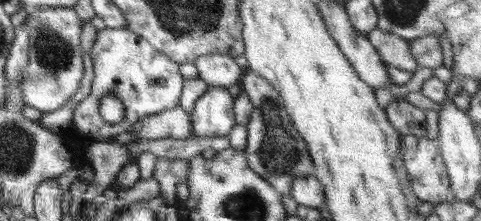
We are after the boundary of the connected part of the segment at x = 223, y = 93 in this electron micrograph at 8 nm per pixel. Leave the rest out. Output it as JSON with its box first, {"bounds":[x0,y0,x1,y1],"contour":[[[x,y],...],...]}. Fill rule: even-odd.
{"bounds":[189,85,236,136],"contour":[[[209,85],[189,112],[194,136],[227,136],[236,125],[233,100],[228,87]]]}

